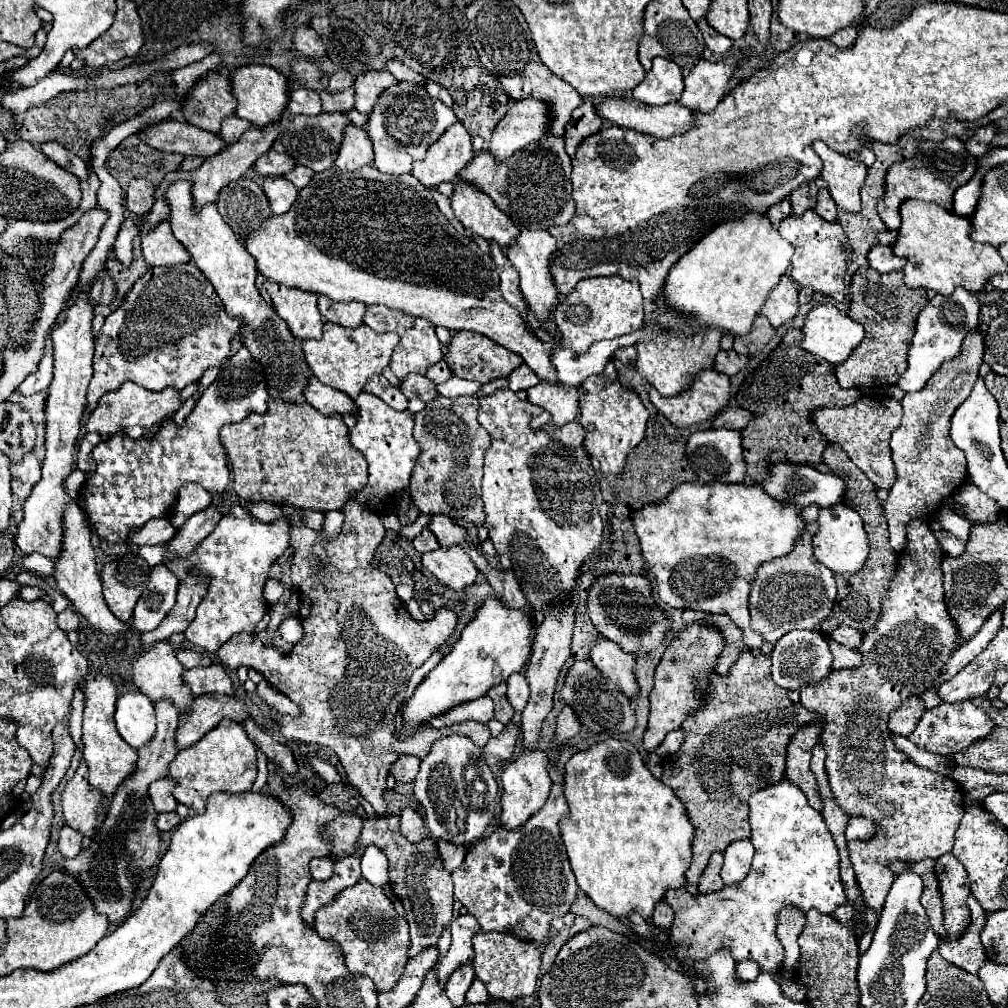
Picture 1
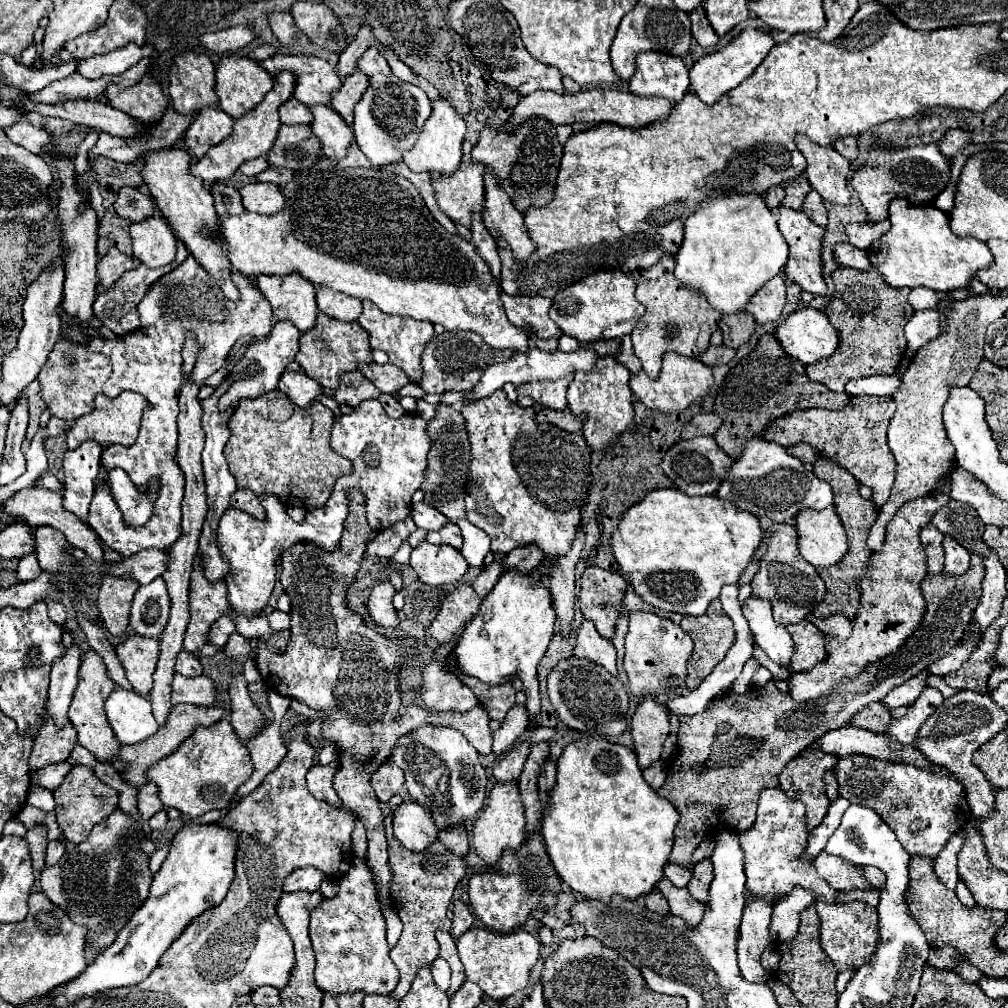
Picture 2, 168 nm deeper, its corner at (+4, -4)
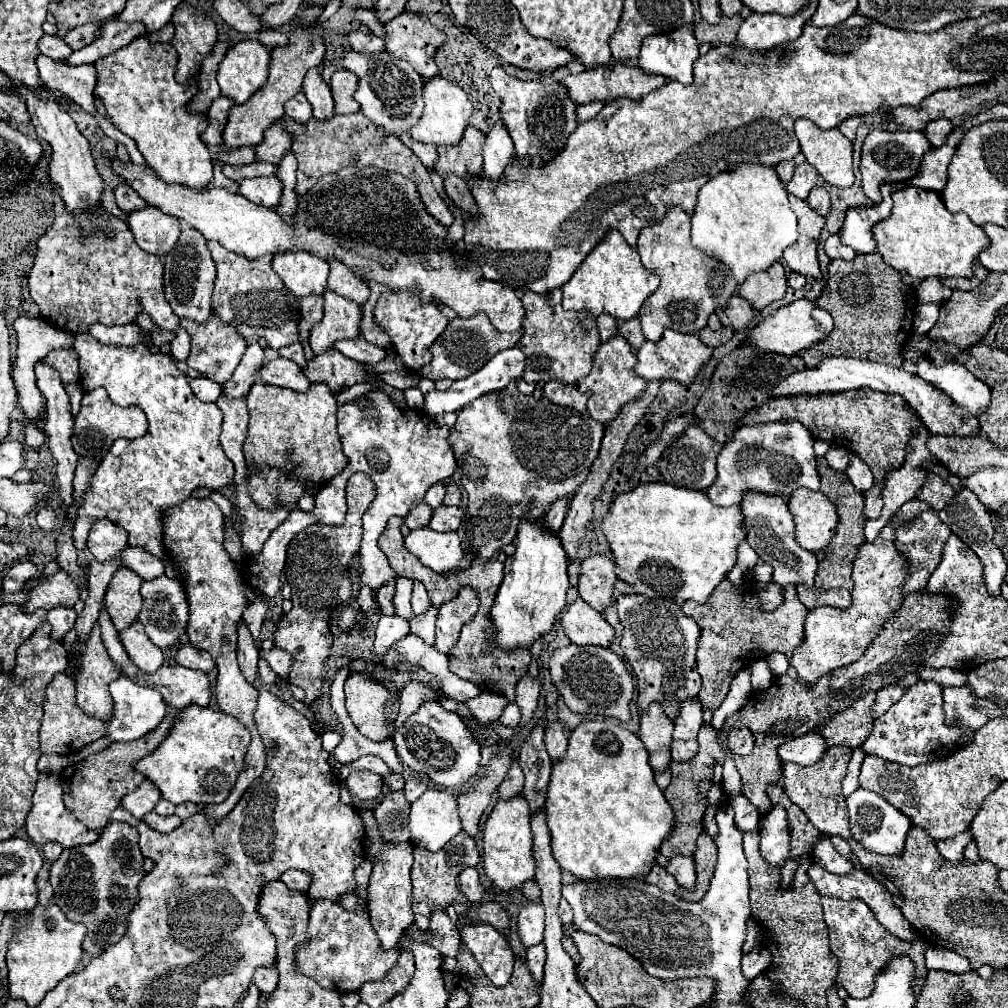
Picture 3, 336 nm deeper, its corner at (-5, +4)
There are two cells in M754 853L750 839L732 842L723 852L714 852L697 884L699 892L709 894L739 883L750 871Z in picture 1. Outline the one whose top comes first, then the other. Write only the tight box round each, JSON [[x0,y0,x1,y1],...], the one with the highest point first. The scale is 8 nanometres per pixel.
[[720,839,755,886],[697,852,725,894]]

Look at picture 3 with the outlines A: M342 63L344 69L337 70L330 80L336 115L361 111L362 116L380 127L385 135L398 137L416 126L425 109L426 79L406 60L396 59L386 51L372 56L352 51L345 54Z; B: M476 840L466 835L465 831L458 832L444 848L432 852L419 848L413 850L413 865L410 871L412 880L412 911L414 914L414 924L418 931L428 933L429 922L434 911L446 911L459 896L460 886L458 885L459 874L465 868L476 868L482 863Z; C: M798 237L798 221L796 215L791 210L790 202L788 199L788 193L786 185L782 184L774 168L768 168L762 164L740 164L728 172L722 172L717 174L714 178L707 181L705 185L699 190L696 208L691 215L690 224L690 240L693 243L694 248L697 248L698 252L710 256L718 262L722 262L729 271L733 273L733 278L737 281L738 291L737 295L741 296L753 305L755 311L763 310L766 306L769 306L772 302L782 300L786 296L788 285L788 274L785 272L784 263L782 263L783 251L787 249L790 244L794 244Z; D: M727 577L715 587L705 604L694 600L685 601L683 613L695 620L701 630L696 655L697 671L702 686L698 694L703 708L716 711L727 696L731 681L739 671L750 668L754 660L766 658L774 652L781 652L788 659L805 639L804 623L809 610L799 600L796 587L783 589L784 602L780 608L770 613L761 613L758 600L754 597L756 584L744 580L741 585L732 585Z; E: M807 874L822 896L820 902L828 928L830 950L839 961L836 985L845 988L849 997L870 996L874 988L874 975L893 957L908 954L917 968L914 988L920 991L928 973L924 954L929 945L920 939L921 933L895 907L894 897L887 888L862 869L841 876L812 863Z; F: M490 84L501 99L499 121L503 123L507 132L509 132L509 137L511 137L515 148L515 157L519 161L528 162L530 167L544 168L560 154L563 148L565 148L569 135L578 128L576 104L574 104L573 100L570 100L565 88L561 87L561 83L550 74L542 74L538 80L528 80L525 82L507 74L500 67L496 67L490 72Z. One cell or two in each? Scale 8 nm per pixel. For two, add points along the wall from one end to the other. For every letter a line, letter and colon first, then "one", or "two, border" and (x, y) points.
A: two, border (344, 69), (349, 69), (358, 77), (353, 97), (360, 110)
B: one
C: two, border (781, 261), (779, 260), (761, 271), (756, 271), (738, 285)
D: one
E: two, border (822, 896), (826, 894), (844, 900), (860, 899), (889, 931), (907, 941), (919, 939)
F: one

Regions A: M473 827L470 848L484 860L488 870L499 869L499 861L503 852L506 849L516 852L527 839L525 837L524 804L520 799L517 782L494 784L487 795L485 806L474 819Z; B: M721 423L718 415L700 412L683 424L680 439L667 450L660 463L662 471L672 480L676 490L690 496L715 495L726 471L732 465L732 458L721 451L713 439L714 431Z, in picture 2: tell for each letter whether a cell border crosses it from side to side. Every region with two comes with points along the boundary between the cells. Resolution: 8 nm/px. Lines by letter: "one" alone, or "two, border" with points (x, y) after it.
A: one
B: two, border (712, 435), (695, 435), (680, 439)

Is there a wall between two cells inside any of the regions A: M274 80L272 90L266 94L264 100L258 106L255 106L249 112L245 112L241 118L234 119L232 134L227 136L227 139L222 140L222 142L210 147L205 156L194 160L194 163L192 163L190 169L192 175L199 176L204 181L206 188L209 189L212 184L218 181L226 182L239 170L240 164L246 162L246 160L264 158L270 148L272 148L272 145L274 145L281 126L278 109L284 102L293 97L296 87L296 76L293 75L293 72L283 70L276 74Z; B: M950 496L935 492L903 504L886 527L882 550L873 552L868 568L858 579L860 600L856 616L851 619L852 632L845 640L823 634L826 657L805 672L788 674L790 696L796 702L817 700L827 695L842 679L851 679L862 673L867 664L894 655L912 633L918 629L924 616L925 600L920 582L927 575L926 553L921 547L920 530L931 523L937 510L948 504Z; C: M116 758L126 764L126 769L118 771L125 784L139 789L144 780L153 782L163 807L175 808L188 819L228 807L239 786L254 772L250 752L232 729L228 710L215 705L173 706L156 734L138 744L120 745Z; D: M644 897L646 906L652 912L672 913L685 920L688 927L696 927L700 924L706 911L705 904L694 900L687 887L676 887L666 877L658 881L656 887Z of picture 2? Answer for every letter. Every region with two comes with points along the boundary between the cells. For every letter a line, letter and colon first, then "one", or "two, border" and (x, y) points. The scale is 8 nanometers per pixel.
A: one
B: one
C: two, border (227, 717), (210, 725), (198, 725), (176, 749), (158, 759), (144, 773), (144, 779)
D: two, border (657, 886), (667, 902), (670, 912)

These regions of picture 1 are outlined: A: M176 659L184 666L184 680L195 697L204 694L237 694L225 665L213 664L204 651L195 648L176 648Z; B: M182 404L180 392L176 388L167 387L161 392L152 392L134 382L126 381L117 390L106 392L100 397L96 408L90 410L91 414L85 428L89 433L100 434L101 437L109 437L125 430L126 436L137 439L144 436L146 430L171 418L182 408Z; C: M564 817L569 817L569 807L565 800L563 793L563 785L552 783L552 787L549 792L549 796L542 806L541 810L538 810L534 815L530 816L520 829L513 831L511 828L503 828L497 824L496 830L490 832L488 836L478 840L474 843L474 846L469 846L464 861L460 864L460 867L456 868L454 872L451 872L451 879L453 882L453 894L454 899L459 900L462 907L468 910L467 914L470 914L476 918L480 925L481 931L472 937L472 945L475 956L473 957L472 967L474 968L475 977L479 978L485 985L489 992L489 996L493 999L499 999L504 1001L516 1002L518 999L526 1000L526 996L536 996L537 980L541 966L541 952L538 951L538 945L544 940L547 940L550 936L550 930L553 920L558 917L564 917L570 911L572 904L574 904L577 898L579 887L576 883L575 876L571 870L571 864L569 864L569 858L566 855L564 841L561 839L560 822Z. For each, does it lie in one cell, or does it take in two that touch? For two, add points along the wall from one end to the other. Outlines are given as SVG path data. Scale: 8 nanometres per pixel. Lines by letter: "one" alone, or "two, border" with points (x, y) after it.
A: two, border (212, 664), (198, 666), (185, 669)
B: one
C: two, border (481, 931), (510, 933), (519, 939), (525, 939), (538, 944)

